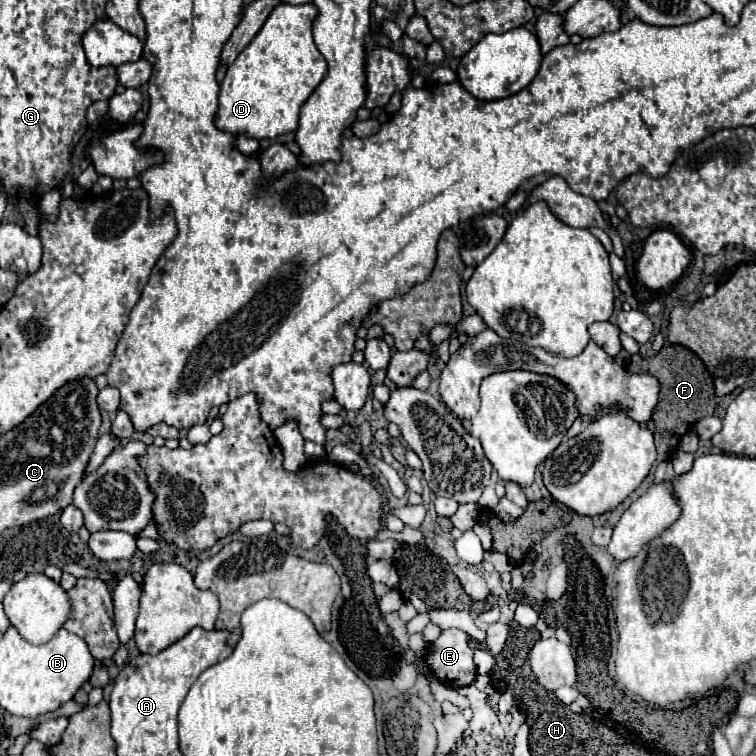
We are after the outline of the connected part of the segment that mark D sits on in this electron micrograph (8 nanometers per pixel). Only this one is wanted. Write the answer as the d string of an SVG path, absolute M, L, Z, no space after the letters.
M278 4L260 32L254 36L254 40L244 48L244 52L238 54L234 64L228 66L228 72L222 80L220 94L218 94L218 112L214 124L230 132L234 136L246 136L254 140L264 138L278 138L288 132L294 132L298 128L300 108L308 100L308 96L314 92L314 88L320 84L320 80L326 76L326 60L318 52L314 40L312 40L312 24L318 16L318 8L314 4Z

